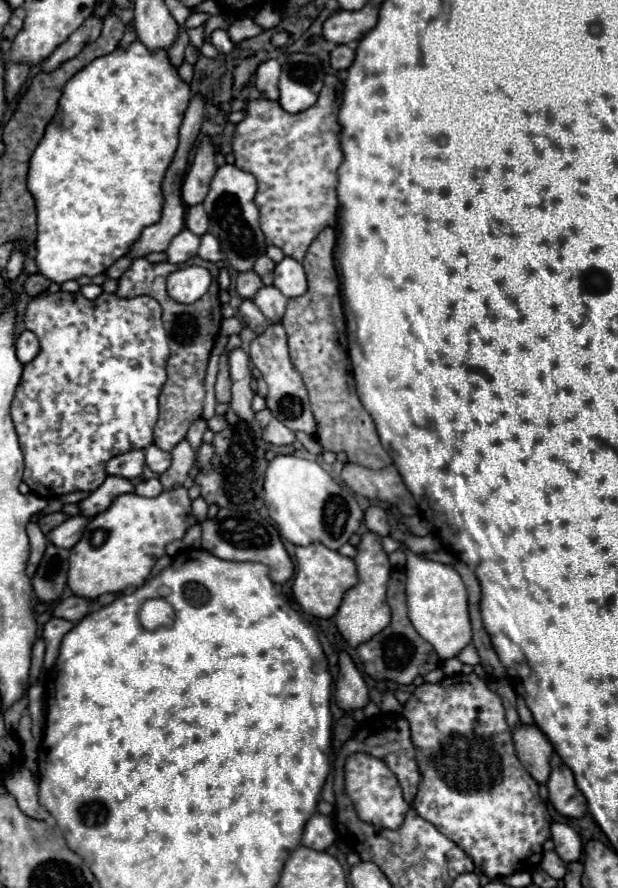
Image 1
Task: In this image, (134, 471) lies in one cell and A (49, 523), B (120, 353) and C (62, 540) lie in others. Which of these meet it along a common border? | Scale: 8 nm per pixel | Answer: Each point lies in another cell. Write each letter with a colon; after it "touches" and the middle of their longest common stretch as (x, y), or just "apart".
A: apart
B: touches (119, 454)
C: apart

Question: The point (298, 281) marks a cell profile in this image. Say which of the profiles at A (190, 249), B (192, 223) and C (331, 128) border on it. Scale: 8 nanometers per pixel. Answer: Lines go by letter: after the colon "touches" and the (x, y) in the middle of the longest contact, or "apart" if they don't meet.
A: apart
B: apart
C: touches (293, 258)

